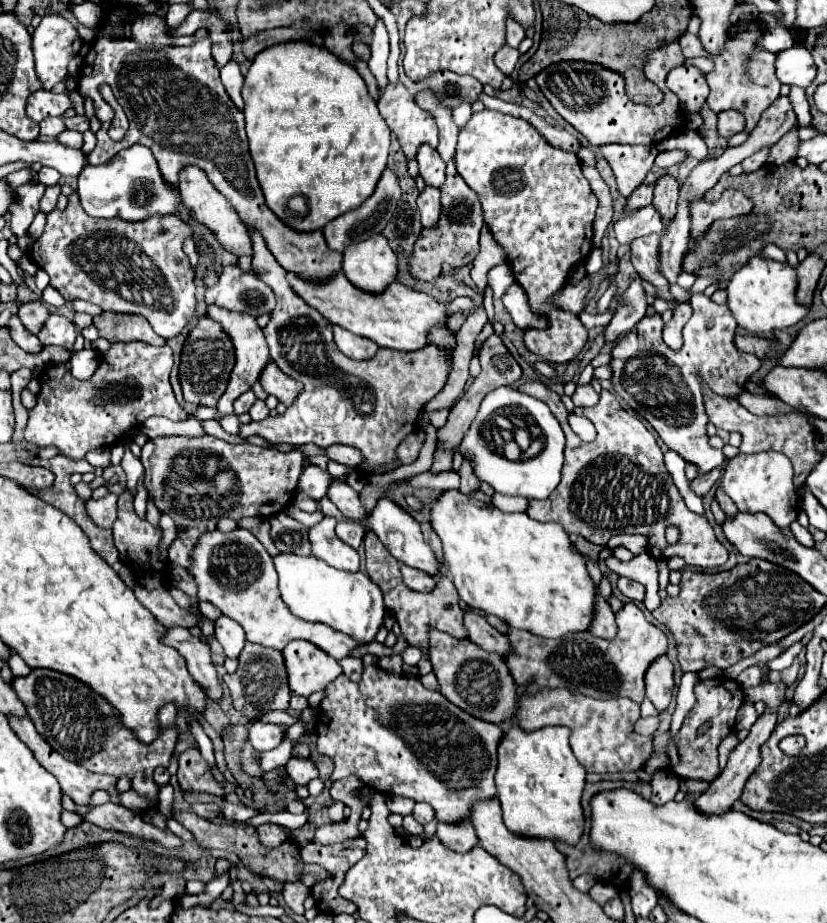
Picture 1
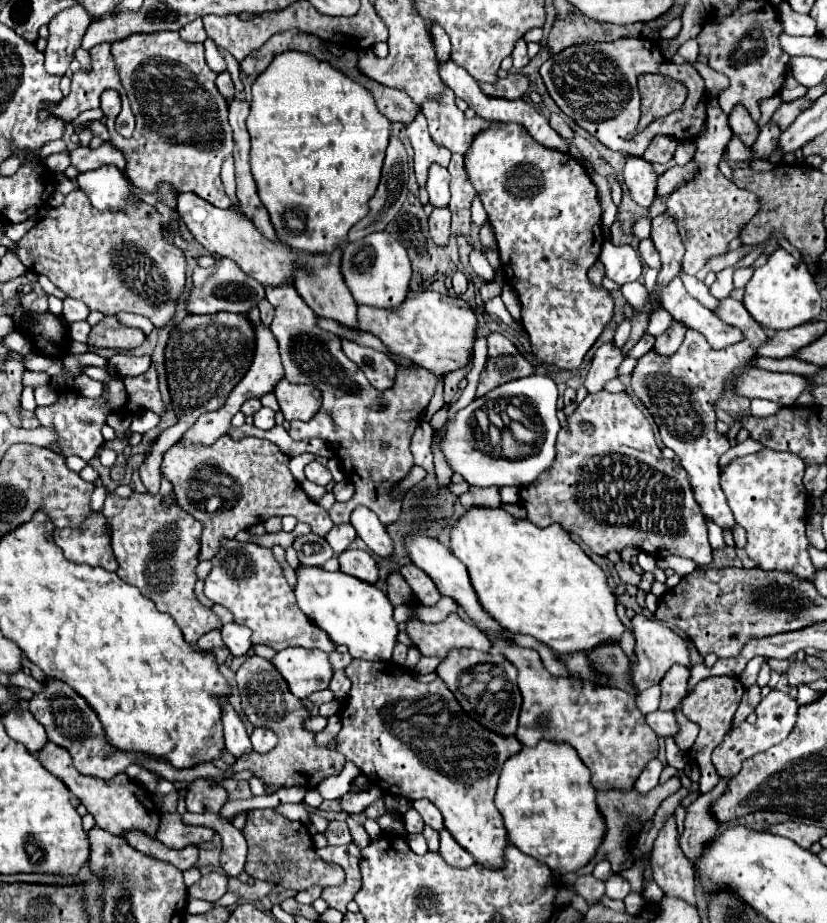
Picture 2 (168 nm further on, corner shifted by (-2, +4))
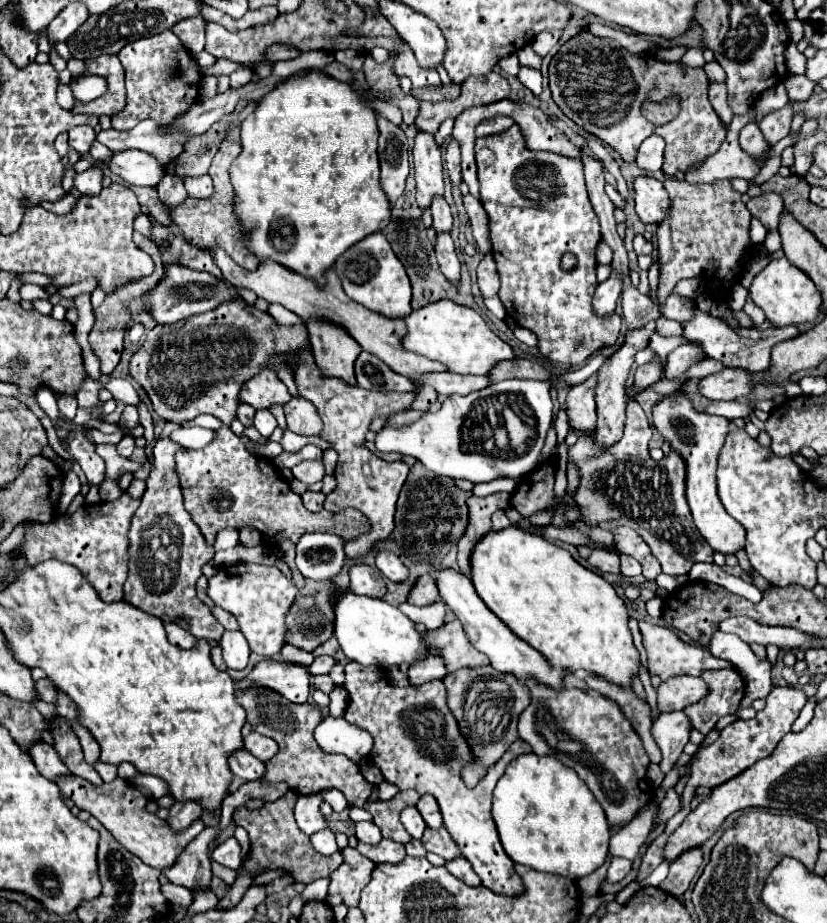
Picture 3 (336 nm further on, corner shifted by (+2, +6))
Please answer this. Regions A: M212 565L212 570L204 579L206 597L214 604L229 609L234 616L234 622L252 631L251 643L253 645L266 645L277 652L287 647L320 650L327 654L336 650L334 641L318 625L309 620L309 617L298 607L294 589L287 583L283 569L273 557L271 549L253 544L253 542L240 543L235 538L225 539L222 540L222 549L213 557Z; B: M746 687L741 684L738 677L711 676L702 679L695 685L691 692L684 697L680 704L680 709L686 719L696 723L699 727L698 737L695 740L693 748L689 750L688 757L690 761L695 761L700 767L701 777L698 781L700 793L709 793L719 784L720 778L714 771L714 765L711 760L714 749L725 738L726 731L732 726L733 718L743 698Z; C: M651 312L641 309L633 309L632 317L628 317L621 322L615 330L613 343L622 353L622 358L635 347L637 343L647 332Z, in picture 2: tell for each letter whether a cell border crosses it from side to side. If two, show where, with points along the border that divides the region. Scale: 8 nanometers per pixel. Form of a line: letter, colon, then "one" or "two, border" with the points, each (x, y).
A: one
B: one
C: two, border (630, 317), (628, 339), (620, 349)

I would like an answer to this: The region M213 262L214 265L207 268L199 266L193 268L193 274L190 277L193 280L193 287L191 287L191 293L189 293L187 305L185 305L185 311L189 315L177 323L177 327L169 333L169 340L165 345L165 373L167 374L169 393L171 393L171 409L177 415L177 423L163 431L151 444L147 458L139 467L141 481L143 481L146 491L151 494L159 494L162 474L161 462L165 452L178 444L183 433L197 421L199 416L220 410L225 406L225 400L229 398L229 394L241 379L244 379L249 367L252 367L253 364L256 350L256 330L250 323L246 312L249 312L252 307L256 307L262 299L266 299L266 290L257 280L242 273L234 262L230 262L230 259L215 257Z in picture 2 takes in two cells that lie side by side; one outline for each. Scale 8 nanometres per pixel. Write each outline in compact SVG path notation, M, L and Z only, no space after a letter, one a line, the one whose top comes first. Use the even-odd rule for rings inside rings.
M215 257L214 265L203 268L194 267L191 279L193 287L187 297L185 311L189 315L214 315L214 313L228 312L242 314L256 307L259 301L266 299L266 290L255 279L241 272L241 269L230 259Z
M220 312L214 315L187 315L183 321L177 323L177 327L169 333L169 340L165 345L165 373L167 374L167 385L169 385L169 393L171 393L171 409L177 415L177 423L172 427L163 431L155 442L151 444L147 458L139 467L139 475L146 491L151 494L159 494L159 486L161 481L161 462L165 452L169 448L178 444L179 439L197 421L199 416L204 413L220 410L225 406L225 400L229 398L229 394L233 388L238 385L241 379L252 367L253 357L256 350L256 330L250 323L246 313L228 313Z

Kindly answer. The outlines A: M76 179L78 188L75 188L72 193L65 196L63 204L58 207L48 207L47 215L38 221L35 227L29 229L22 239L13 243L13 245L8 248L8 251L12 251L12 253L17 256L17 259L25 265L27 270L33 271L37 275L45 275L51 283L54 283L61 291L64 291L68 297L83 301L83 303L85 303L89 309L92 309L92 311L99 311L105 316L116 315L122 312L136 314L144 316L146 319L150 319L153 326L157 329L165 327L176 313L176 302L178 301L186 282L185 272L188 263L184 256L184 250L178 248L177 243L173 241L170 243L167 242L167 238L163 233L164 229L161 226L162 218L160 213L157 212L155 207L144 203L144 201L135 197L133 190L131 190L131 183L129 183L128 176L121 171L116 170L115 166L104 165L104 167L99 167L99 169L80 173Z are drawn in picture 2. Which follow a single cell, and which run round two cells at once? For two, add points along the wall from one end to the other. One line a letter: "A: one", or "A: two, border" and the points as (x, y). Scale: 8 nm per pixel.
A: two, border (77, 188), (80, 188), (98, 209), (117, 209), (132, 195), (134, 196)

